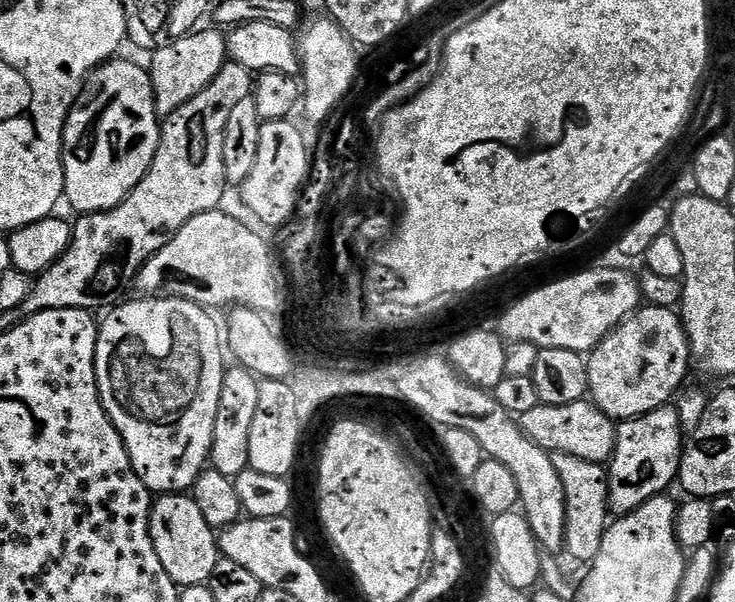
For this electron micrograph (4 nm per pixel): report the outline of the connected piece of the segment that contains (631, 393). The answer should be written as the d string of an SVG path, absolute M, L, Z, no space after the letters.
M643 307L593 349L588 361L591 399L613 421L623 422L665 407L688 376L690 351L681 315L671 308Z

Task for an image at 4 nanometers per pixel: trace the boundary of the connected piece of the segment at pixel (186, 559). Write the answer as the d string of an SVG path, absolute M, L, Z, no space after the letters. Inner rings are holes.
M167 493L166 496L169 500L178 500L178 502L162 502L157 499L153 505L158 512L152 512L151 538L158 550L158 556L162 558L166 572L170 574L171 580L176 585L205 585L213 577L215 566L220 559L220 542L217 533L206 522L194 497L185 493ZM180 502L184 504L184 510L176 510L180 508Z

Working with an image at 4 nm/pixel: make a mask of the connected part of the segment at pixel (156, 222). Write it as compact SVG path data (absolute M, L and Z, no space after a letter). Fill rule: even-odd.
M228 62L214 78L214 82L206 86L206 90L202 90L202 94L190 98L186 106L171 112L163 121L156 157L142 182L138 182L134 191L117 208L105 212L90 212L81 215L80 221L75 221L72 245L62 254L62 258L58 258L58 262L40 273L26 302L18 309L19 315L27 318L44 311L45 308L97 310L96 308L107 309L115 305L125 295L123 292L135 285L136 276L144 264L158 254L158 250L166 247L172 237L182 230L182 226L190 222L190 218L217 211L223 205L220 203L224 200L224 188L228 184L224 147L230 114L234 114L234 106L238 106L238 102L249 99L253 92L253 69L241 63Z

